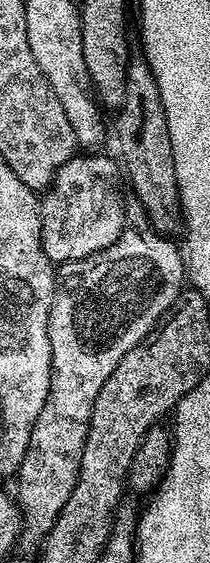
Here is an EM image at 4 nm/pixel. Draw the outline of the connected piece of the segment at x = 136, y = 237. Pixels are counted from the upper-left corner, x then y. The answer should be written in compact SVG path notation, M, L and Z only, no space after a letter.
M142 215L130 217L129 223L124 227L123 233L117 238L117 242L113 242L109 247L94 252L92 256L86 256L80 260L70 260L68 264L62 265L57 272L57 287L55 289L55 301L51 304L51 317L49 318L49 346L51 347L51 393L45 402L45 406L41 410L41 414L37 418L37 422L33 426L33 434L29 438L29 446L25 450L25 458L21 462L17 473L17 481L19 480L19 496L17 495L17 503L19 511L25 517L25 524L28 529L40 528L46 530L52 528L55 519L61 514L61 510L65 506L65 502L69 502L69 494L73 494L73 486L77 482L77 474L81 466L81 454L85 446L85 438L89 430L89 422L93 414L93 402L97 398L97 394L101 394L101 386L105 386L105 382L109 382L109 374L113 374L113 370L117 370L117 362L121 362L121 358L125 358L125 354L129 354L129 350L133 350L133 346L137 346L140 342L155 329L159 319L169 310L169 306L173 306L173 302L178 298L180 292L185 288L185 256L182 251L175 249L175 240L164 238L160 233L156 232L151 226L150 220Z

